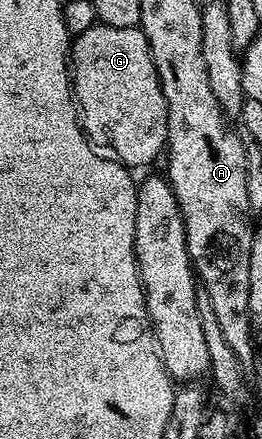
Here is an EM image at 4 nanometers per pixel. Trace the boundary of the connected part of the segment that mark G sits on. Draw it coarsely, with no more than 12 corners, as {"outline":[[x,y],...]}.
{"outline":[[139,27],[72,42],[91,146],[123,166],[167,149],[168,108]]}

